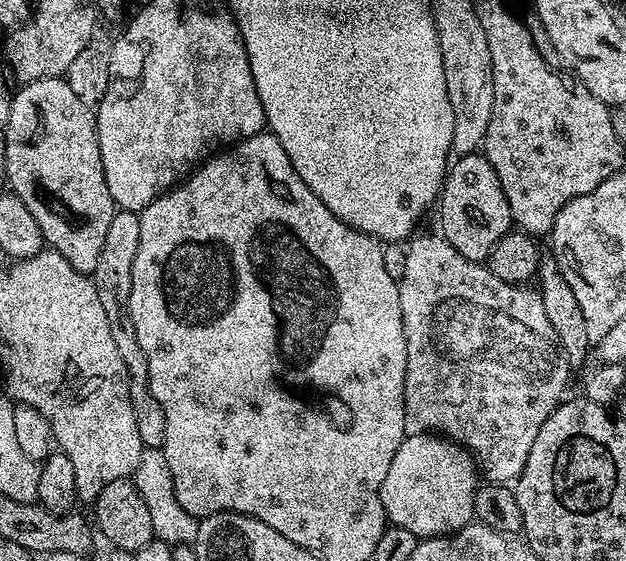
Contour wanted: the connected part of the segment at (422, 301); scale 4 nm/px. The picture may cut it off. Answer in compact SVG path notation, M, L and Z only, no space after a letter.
M441 233L420 234L409 239L410 247L398 278L408 348L404 384L407 435L433 432L445 436L470 451L477 469L483 475L486 473L487 483L513 483L522 475L544 420L563 401L571 364L563 354L537 289L526 290L530 288L500 280L489 265L460 256Z

